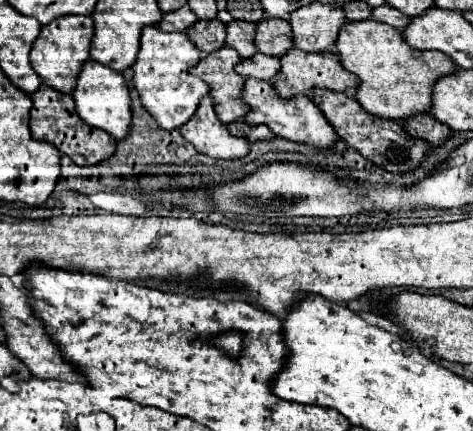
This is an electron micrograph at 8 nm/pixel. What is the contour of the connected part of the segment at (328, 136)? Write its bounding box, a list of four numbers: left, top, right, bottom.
[242,78,338,148]

